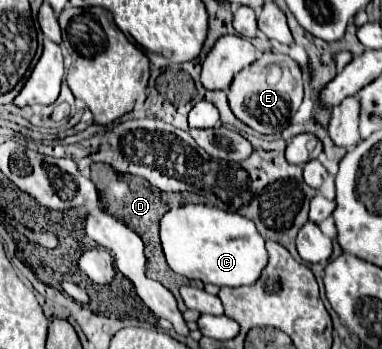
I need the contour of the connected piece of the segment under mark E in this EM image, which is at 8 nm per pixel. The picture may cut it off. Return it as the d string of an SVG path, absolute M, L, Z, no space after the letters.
M268 50L254 64L234 76L234 82L228 88L228 102L234 116L256 132L282 132L302 104L302 70L288 54Z

